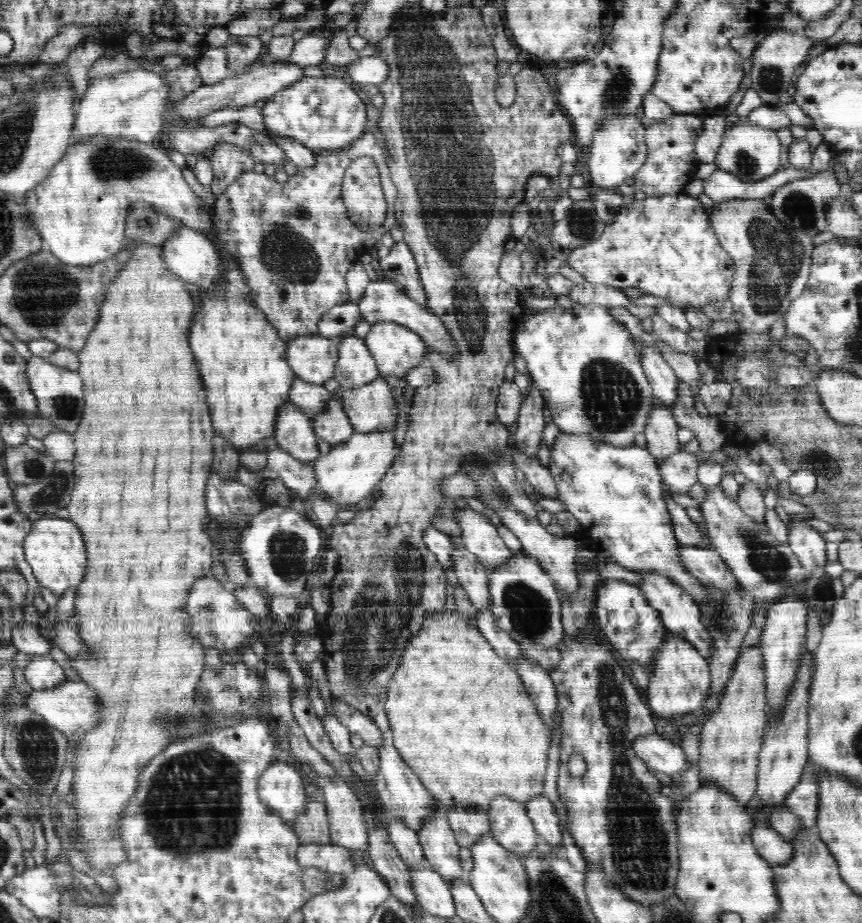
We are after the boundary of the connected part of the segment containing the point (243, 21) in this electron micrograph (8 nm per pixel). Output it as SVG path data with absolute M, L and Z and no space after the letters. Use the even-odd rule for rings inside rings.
M279 9L270 10L250 10L244 14L238 14L234 22L226 25L226 31L236 37L258 37L268 30L272 30L278 22L283 22L285 18Z

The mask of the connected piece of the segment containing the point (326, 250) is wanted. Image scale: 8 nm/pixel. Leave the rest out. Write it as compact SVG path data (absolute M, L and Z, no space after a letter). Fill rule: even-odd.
M362 133L344 150L315 150L313 167L298 169L287 182L280 183L265 173L248 171L241 174L228 188L217 195L212 218L213 230L219 242L218 249L230 255L242 269L246 283L250 287L250 298L258 309L262 309L266 319L277 330L278 336L287 343L295 336L318 335L317 324L333 306L350 301L346 274L359 258L374 250L376 240L396 225L395 203L396 185L391 179L384 150L376 143L371 133ZM370 156L374 159L381 177L381 187L387 200L387 218L371 232L360 231L347 215L341 190L348 166L356 158Z

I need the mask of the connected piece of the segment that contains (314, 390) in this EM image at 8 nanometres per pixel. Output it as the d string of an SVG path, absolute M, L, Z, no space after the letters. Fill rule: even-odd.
M296 376L289 390L289 401L302 409L308 418L320 414L331 394L323 384L312 384Z

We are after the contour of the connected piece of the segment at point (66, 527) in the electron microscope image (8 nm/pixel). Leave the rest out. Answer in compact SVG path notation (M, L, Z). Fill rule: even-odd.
M40 516L40 520L32 520L32 530L23 542L25 559L38 585L51 590L60 597L68 588L76 588L82 583L86 574L86 545L80 529L70 519L52 516Z

